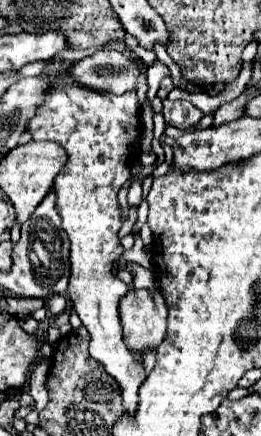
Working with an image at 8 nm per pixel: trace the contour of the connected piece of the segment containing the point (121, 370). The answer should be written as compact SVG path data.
M52 58L46 67L46 77L54 77L46 91L44 103L38 105L36 115L26 123L26 131L32 135L32 141L54 141L66 149L68 161L64 169L54 179L54 193L56 193L56 209L62 217L62 229L70 241L70 283L66 297L80 317L82 325L90 333L90 357L98 361L104 371L114 377L122 391L122 407L128 415L136 413L138 407L138 389L146 379L142 357L132 353L122 335L122 325L118 319L118 301L128 291L128 285L120 281L112 269L114 261L122 255L124 247L120 245L118 231L122 225L120 205L118 205L118 191L124 181L130 177L130 169L136 163L136 141L140 137L140 105L136 91L128 91L124 95L114 95L108 91L94 91L90 87L80 85L76 79L68 79L70 75L70 61Z

